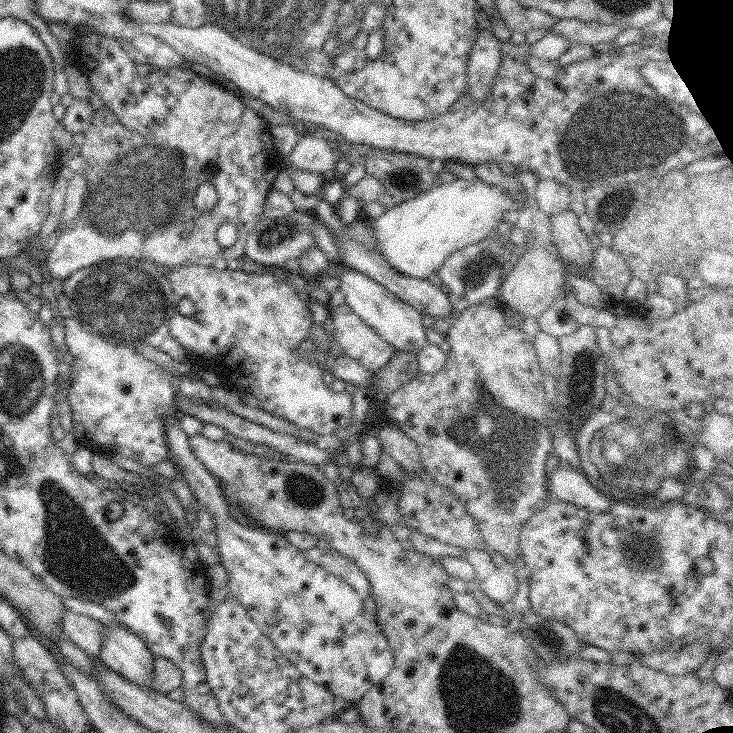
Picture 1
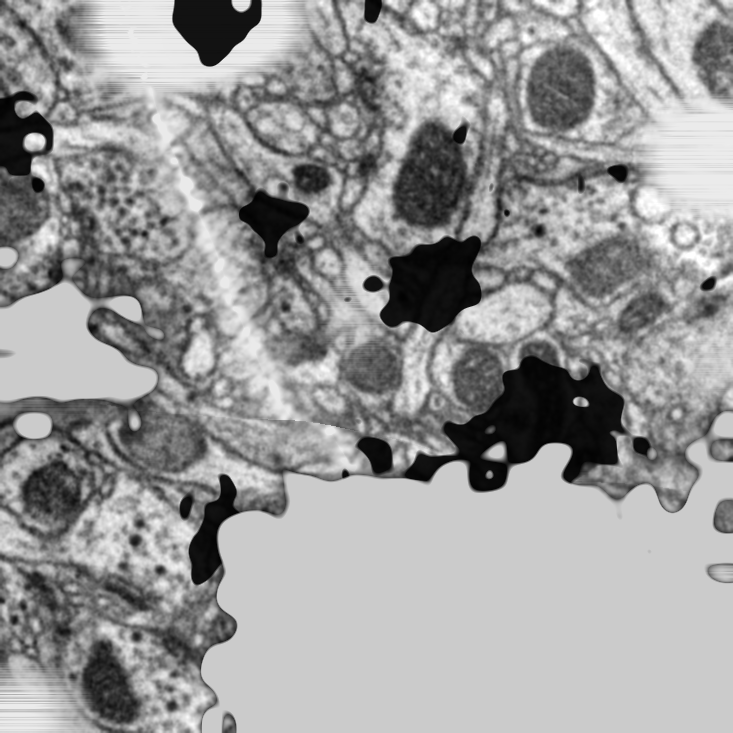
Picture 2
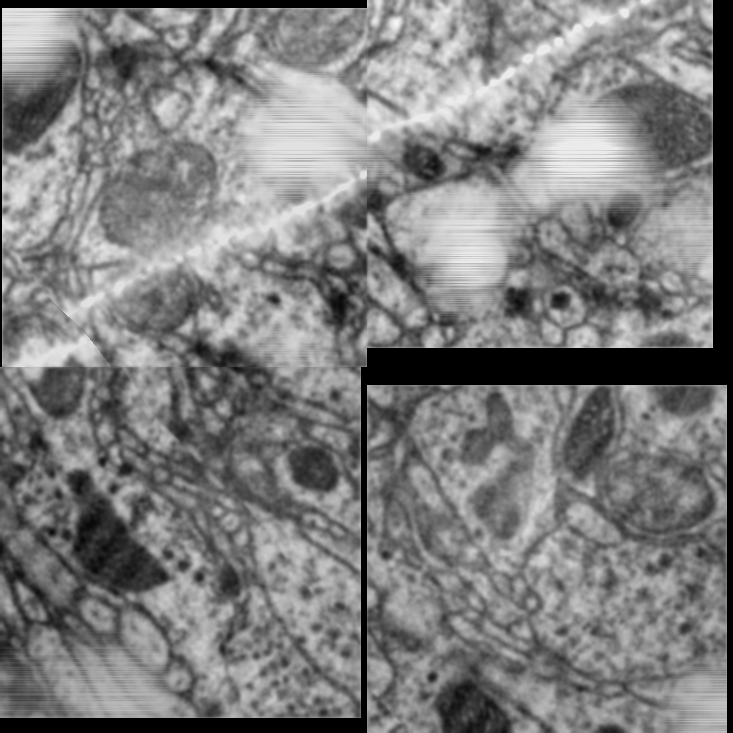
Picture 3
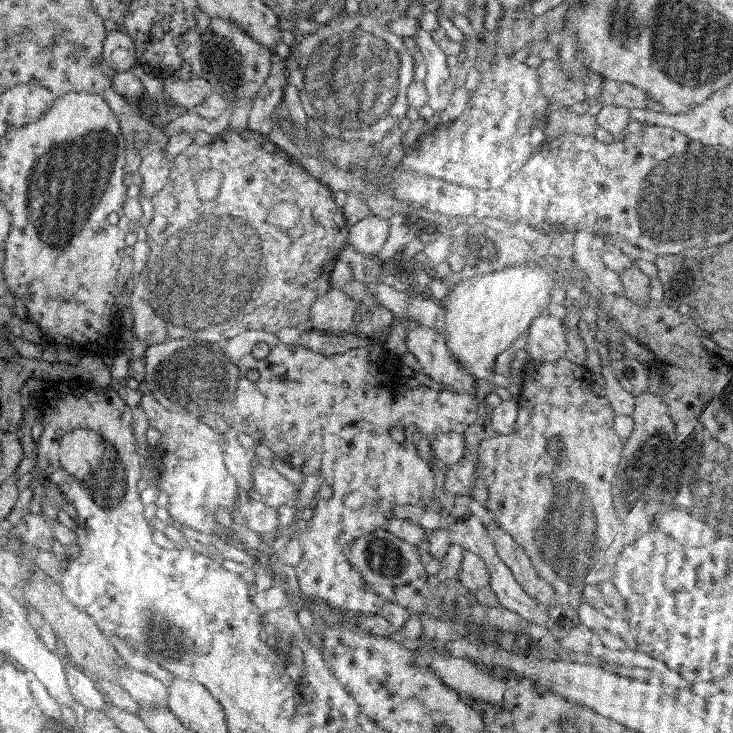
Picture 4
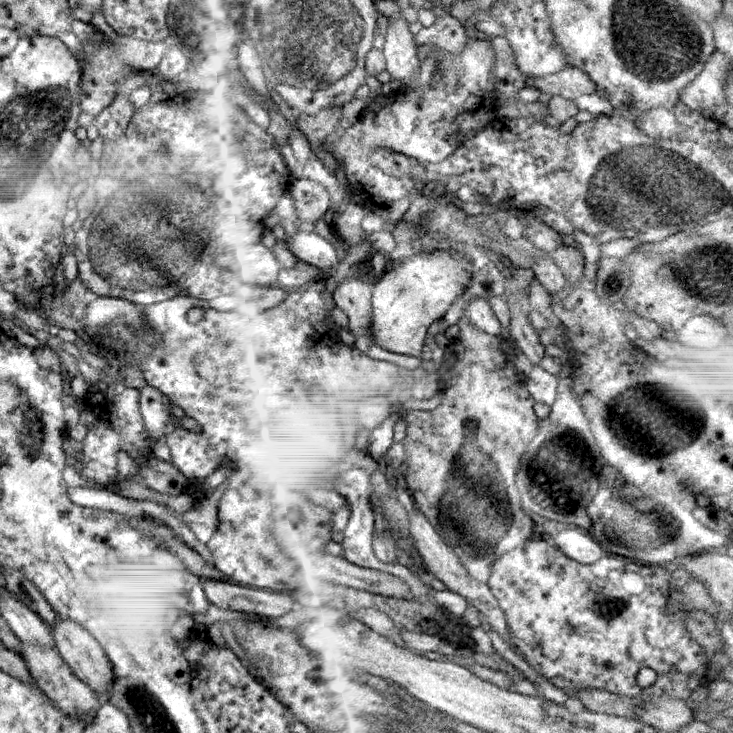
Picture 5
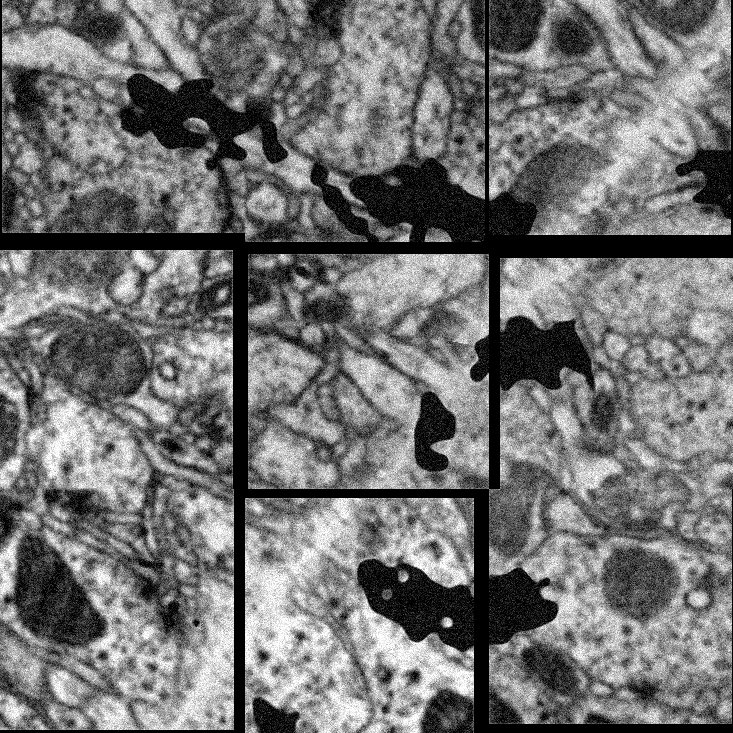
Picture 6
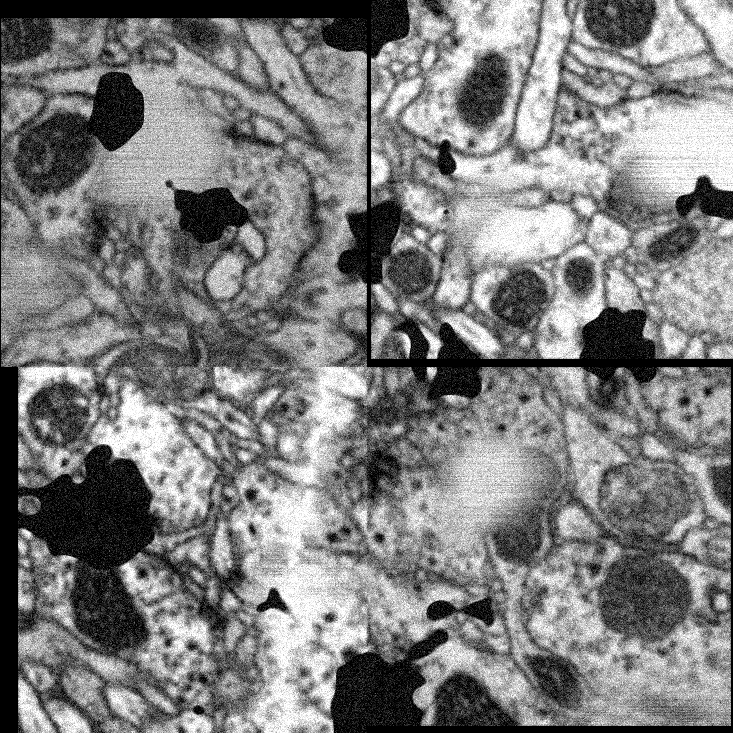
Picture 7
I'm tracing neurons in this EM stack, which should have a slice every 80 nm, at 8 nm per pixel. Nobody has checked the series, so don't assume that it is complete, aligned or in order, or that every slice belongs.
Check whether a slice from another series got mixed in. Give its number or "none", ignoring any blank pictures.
none

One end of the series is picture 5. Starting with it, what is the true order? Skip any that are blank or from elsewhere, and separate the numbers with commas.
5, 4, 3, 1, 6, 7, 2

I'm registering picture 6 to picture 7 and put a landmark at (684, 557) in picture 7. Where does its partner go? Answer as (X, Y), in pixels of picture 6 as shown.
(676, 540)

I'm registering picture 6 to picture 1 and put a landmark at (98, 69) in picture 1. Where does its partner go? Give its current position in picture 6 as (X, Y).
(54, 110)

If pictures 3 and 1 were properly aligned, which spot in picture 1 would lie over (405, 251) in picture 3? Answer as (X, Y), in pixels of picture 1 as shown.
(395, 269)

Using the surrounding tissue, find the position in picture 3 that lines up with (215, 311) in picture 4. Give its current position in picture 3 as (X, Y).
(164, 239)

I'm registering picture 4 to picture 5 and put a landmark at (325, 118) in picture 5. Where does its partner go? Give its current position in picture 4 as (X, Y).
(375, 159)

